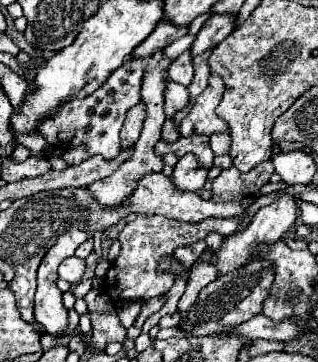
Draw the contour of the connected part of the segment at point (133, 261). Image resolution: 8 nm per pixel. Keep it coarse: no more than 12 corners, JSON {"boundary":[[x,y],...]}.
{"boundary":[[141,216],[119,234],[121,252],[101,284],[113,300],[163,296],[173,276],[157,262],[239,218],[173,222]]}

